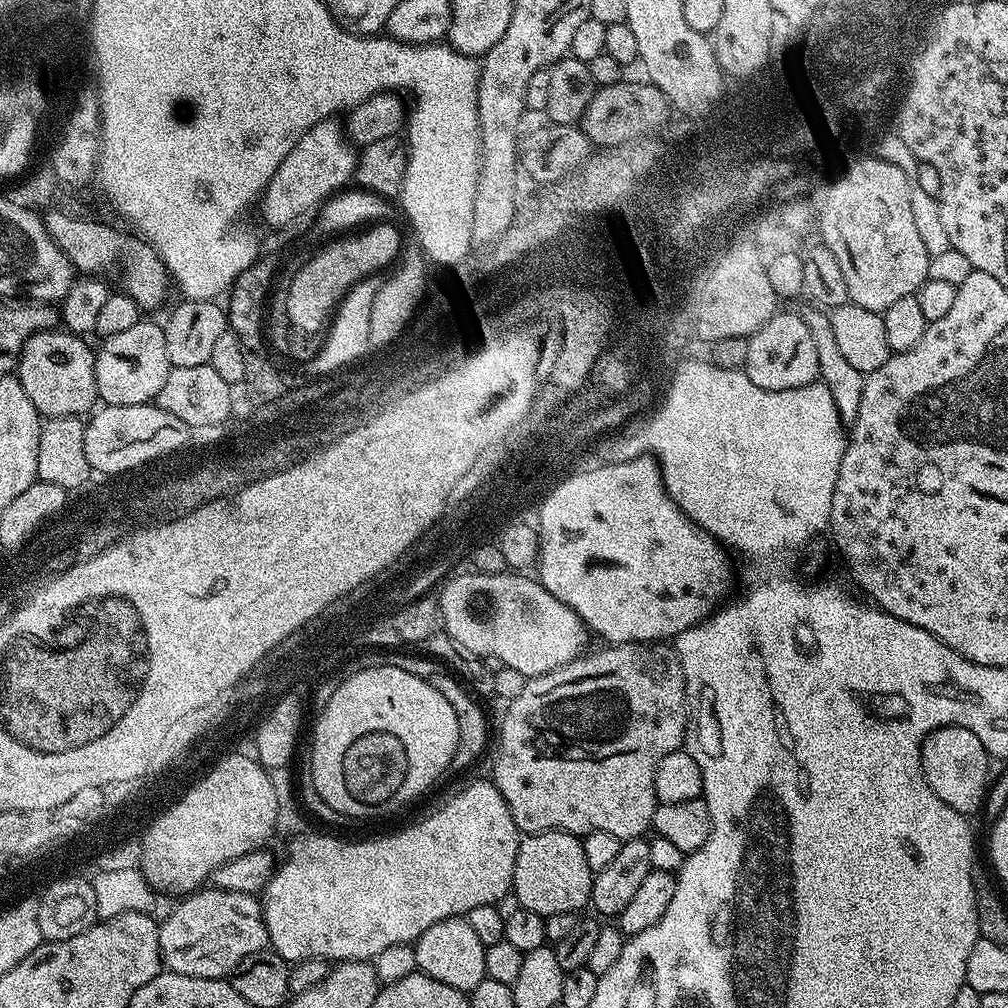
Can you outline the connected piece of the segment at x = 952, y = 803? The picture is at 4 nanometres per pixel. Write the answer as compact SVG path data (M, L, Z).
M946 726L934 730L920 745L920 765L924 771L925 782L930 786L930 790L934 790L934 794L938 794L938 798L942 798L942 802L946 802L946 806L958 810L961 816L971 817L972 812L979 813L985 807L985 797L990 787L988 763L990 763L988 751L982 746L982 742L978 742L978 734L962 726Z

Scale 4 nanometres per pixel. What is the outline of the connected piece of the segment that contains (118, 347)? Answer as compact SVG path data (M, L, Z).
M148 318L141 319L139 324L130 326L123 334L114 334L103 341L101 348L95 349L97 358L96 366L96 394L104 404L114 406L134 406L135 404L150 404L155 401L162 386L166 386L168 371L172 364L168 361L166 354L166 334L163 327L158 323L151 324Z

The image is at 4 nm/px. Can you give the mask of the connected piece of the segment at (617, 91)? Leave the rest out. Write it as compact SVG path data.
M621 82L605 88L597 87L596 93L586 106L582 127L589 141L596 146L624 144L632 136L648 136L659 133L668 120L670 101L668 95L653 84Z

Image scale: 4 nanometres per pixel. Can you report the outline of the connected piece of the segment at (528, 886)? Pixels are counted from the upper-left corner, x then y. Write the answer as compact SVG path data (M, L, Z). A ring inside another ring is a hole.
M533 832L525 835L518 846L511 887L520 906L545 918L567 912L579 913L580 908L587 909L592 898L594 867L592 868L591 862L588 861L584 844L585 841L581 837L574 836L571 832Z

